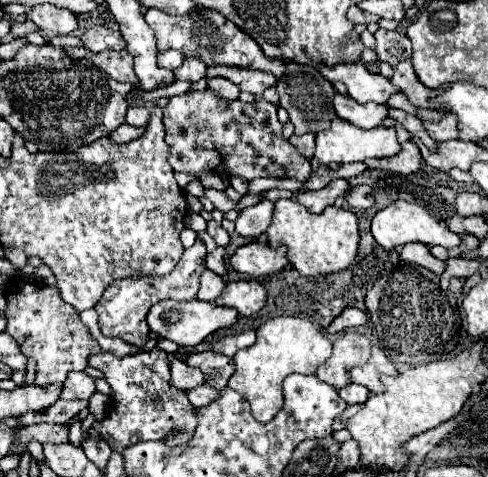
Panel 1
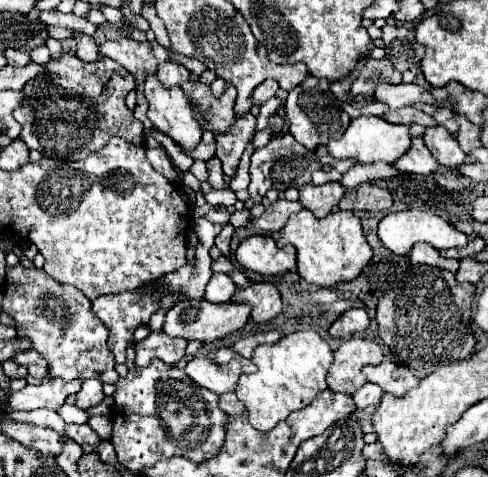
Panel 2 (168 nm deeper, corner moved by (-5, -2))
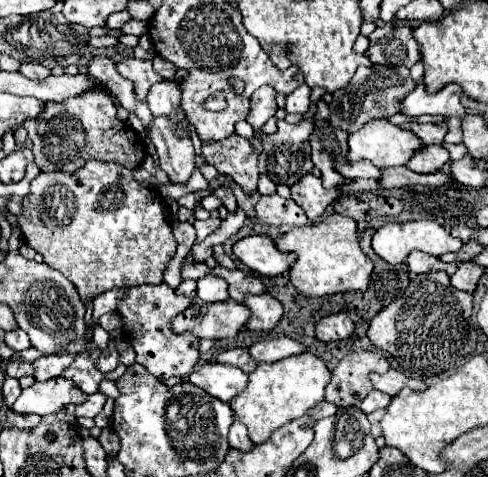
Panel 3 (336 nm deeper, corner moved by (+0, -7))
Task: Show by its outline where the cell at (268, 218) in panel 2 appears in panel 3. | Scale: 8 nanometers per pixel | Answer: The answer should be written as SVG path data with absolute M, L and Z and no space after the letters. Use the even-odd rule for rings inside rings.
M278 194L262 196L256 204L256 216L264 226L278 226L278 228L294 228L304 226L308 222L306 214L294 200L284 200Z

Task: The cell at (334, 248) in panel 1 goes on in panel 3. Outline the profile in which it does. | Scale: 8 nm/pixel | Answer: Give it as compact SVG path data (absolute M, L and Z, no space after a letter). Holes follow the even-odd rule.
M332 214L318 224L292 228L276 240L280 252L296 254L296 264L290 268L290 282L304 296L328 296L348 290L366 290L372 274L372 260L360 250L356 222L344 214Z

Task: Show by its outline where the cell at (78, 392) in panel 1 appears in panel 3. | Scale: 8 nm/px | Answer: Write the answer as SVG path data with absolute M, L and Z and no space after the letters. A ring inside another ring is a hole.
M96 392L96 394L92 394L92 396L88 396L88 400L86 400L84 404L68 404L68 406L66 406L66 412L72 414L72 416L76 416L76 418L80 418L80 416L96 418L98 412L102 410L104 402L106 402L106 396L100 394L100 392Z

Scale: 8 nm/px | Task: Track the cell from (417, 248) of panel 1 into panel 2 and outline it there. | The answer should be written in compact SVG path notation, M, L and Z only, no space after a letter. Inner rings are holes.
M417 243L411 253L409 253L411 263L425 263L425 265L433 265L439 269L447 269L451 273L455 273L459 269L459 261L457 259L445 259L439 255L439 251L427 243Z

